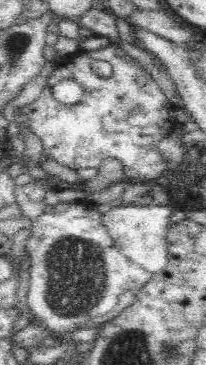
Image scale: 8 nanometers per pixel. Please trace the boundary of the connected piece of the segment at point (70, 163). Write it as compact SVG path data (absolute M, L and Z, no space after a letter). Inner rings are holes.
M110 44L99 50L79 50L71 56L60 61L47 78L47 84L41 95L29 105L21 107L22 112L28 117L30 131L40 139L43 145L43 159L54 159L60 165L66 165L70 169L82 169L82 167L98 167L104 159L111 157L124 164L124 180L134 182L155 181L165 169L166 160L158 153L158 142L173 132L172 119L175 118L173 105L164 95L158 84L130 56ZM93 61L108 61L113 72L110 77L101 77L91 70ZM61 79L74 79L84 87L84 98L75 105L64 105L52 98L51 87Z

